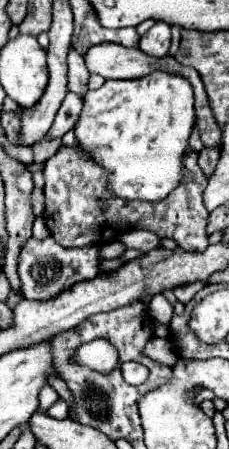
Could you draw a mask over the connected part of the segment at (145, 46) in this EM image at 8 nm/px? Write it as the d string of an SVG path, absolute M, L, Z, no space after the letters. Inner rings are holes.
M154 23L154 27L140 39L140 49L146 55L164 57L170 49L170 27L166 23Z

